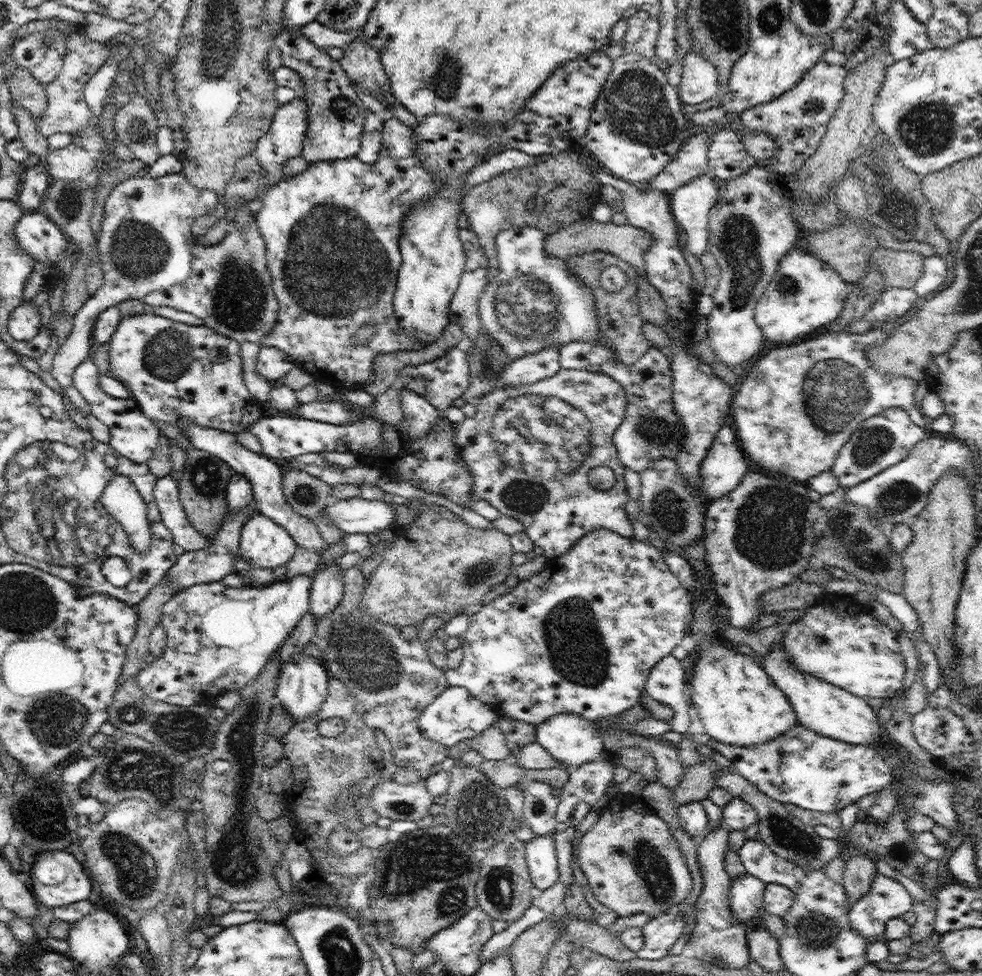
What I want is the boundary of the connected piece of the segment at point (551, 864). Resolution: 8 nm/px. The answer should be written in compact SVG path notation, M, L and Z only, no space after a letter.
M534 836L531 842L524 844L525 861L535 892L549 889L560 879L557 867L557 855L554 836Z

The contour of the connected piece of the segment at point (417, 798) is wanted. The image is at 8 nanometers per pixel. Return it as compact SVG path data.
M394 780L387 781L377 784L374 790L371 806L379 818L388 817L392 821L420 821L429 815L434 803L434 798L428 792L424 780L406 786Z

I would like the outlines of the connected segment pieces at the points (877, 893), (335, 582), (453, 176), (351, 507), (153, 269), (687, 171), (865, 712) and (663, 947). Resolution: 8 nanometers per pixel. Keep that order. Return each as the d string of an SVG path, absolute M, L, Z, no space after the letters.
M877 872L872 887L851 906L848 916L853 930L868 942L885 935L888 920L900 918L912 910L913 898L907 888L896 879Z
M334 561L314 576L309 596L309 610L314 619L331 615L342 601L343 573L344 570L340 570L340 565Z
M605 49L594 50L588 55L564 62L512 119L504 117L504 121L496 121L494 125L490 123L482 127L470 119L432 113L418 119L418 123L411 128L422 166L434 174L434 182L440 186L430 201L418 203L406 211L400 227L402 265L397 276L393 310L405 335L417 338L417 342L423 344L421 348L433 344L450 323L448 306L464 272L466 255L458 236L458 216L468 172L474 166L486 162L498 144L534 157L550 153L557 155L568 147L583 147L592 107L612 65Z
M361 496L338 499L333 506L327 506L324 513L346 534L369 535L396 523L392 503L366 500Z
M183 172L168 173L158 178L134 177L119 182L112 192L105 198L104 213L101 219L101 231L97 236L98 252L100 258L97 262L103 270L102 286L83 304L82 308L73 317L74 327L70 337L60 346L58 353L54 356L52 370L49 372L52 377L60 383L64 390L64 395L68 396L71 402L78 408L78 413L86 417L90 413L90 405L84 397L74 387L73 375L78 364L90 356L91 339L93 329L98 316L113 304L119 304L124 300L143 300L146 294L154 290L164 290L174 284L183 284L190 278L192 272L192 248L194 248L194 236L191 231L191 224L198 217L204 216L216 209L220 202L218 194L214 190L196 188Z
M700 132L684 141L666 168L652 178L648 186L643 186L643 189L654 188L662 192L672 192L674 188L678 190L693 179L700 179L702 174L709 171L707 156L710 142L712 134L706 132Z
M778 644L770 653L766 654L764 659L762 659L761 667L770 675L770 678L776 683L776 686L788 697L788 701L790 701L796 713L797 722L802 723L802 725L808 727L808 729L814 730L816 733L820 733L820 735L826 735L826 737L858 745L878 744L883 742L883 738L887 740L884 728L878 723L876 711L868 705L864 698L860 698L831 682L816 678L814 675L800 672L800 669L792 663L790 653L784 649L784 644Z
M674 913L651 919L641 928L644 946L637 952L637 956L643 959L664 958L674 942L685 932L686 925L684 918Z

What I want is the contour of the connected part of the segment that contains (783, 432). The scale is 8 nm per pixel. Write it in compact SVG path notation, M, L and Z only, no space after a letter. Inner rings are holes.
M872 327L865 334L851 334L848 331L826 332L809 339L800 340L793 345L782 345L770 350L762 360L758 360L748 376L744 378L738 394L731 400L732 412L743 452L748 458L768 468L770 474L790 475L802 483L810 477L832 468L840 450L848 438L867 418L876 416L887 408L897 406L909 414L914 424L928 428L927 417L914 400L914 391L920 382L910 378L895 378L870 367L865 350L887 340L886 332Z

